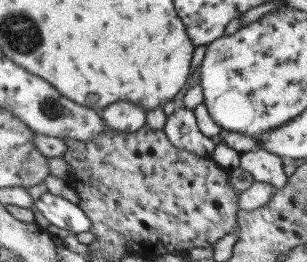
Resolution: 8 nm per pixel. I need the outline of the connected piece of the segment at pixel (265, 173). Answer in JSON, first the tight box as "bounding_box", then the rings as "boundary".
{"bounding_box":[239,148,288,189],"boundary":[[[255,148],[241,153],[239,167],[250,172],[257,182],[272,184],[276,189],[283,188],[288,181],[283,158],[265,149]]]}

